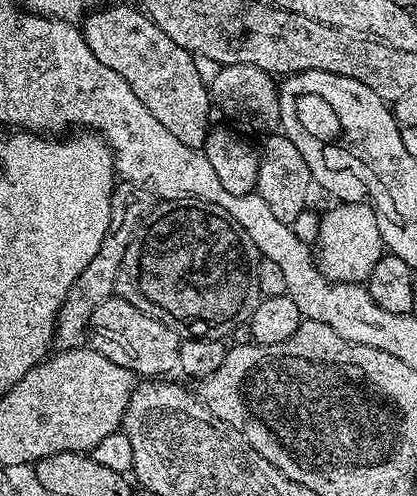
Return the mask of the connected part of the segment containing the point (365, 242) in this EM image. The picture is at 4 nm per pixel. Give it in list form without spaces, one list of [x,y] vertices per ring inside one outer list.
[[[341,202],[333,205],[326,213],[322,212],[318,221],[319,232],[316,239],[316,263],[319,270],[328,277],[341,284],[362,284],[370,279],[376,262],[384,255],[384,245],[380,226],[376,222],[376,214],[369,204],[343,204]]]

